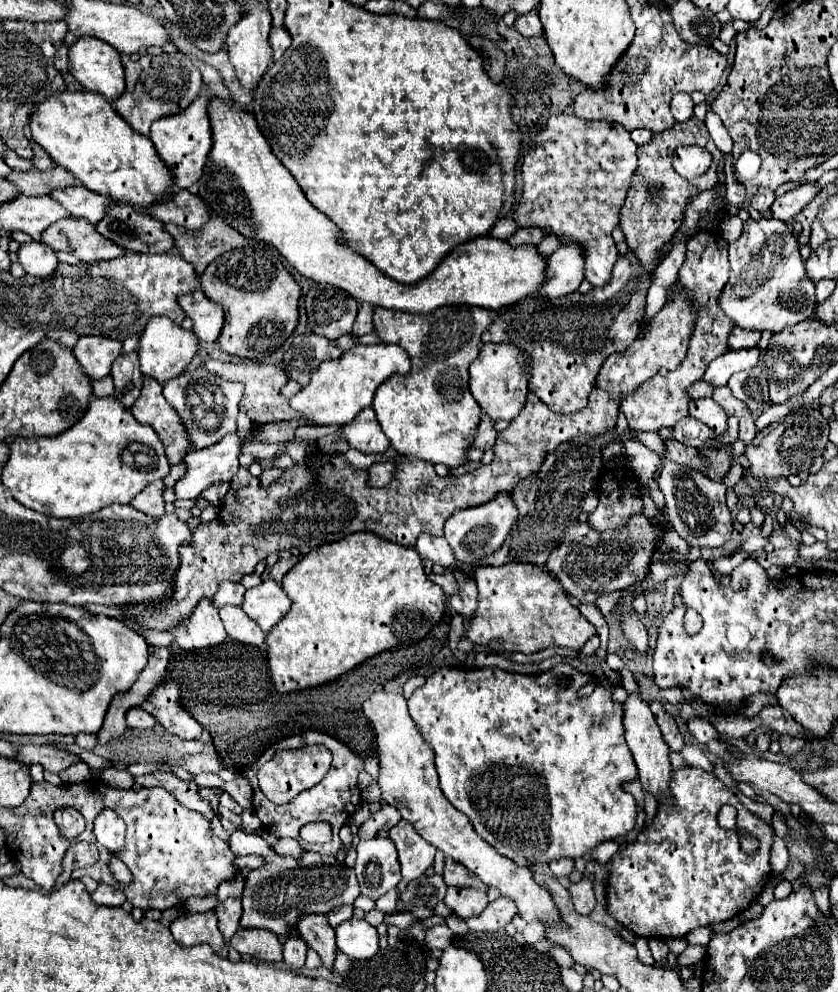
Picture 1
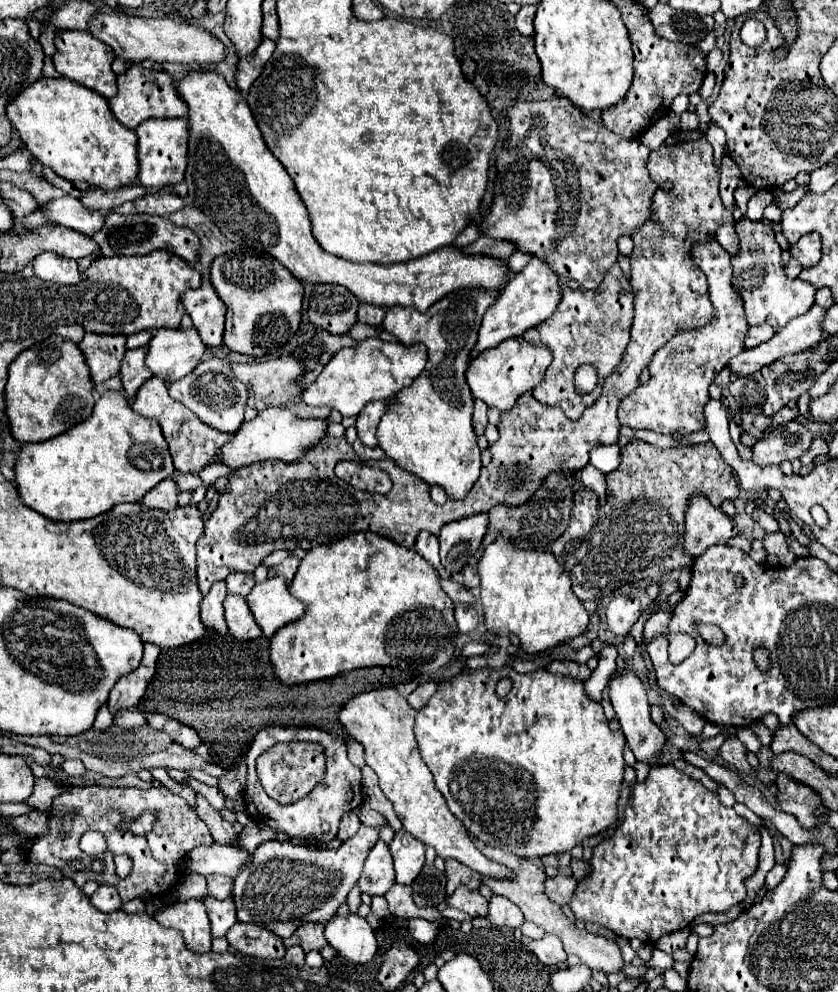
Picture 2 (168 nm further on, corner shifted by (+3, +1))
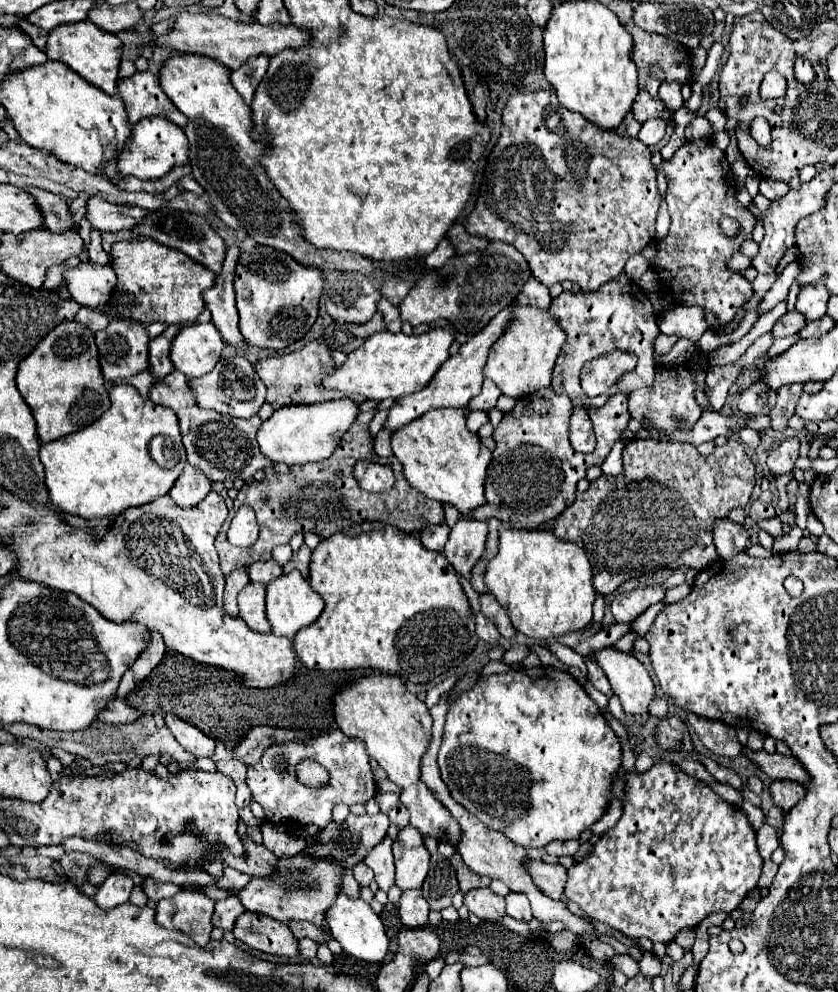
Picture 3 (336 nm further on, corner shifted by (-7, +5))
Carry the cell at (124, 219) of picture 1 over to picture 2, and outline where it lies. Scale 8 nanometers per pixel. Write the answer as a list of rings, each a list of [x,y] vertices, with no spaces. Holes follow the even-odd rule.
[[[107,214],[105,226],[91,236],[101,254],[105,256],[115,256],[115,254],[149,254],[153,250],[167,250],[177,256],[181,256],[185,262],[195,264],[197,262],[197,252],[201,250],[201,244],[197,240],[197,234],[185,226],[177,226],[167,218],[161,216],[151,216],[151,214]]]

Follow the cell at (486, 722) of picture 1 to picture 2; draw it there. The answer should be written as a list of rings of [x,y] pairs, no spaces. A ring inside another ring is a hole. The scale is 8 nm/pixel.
[[[497,668],[497,670],[475,670],[475,672],[461,672],[449,682],[441,682],[439,690],[431,696],[429,704],[417,712],[417,724],[415,724],[415,736],[421,748],[421,756],[429,770],[435,776],[435,784],[439,792],[443,794],[451,814],[463,822],[467,832],[481,840],[483,844],[489,844],[493,848],[501,848],[505,852],[513,852],[521,858],[541,858],[545,854],[561,854],[569,852],[573,846],[581,844],[585,838],[591,838],[611,824],[617,822],[617,800],[619,800],[619,790],[623,782],[623,772],[625,772],[625,760],[623,760],[623,746],[625,746],[625,736],[621,730],[611,730],[609,722],[603,714],[601,704],[595,704],[583,690],[583,682],[573,680],[569,676],[561,674],[551,674],[547,670],[535,670],[529,674],[519,674],[513,668]],[[501,678],[511,678],[513,688],[505,698],[497,698],[495,694],[495,684]]]

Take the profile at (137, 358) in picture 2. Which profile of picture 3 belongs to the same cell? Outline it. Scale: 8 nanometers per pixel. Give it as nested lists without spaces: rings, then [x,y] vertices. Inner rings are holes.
[[[167,328],[161,336],[153,338],[149,342],[149,372],[155,378],[163,378],[169,372],[173,372],[173,364],[169,360],[169,348],[171,348],[171,340],[175,338],[179,328]]]

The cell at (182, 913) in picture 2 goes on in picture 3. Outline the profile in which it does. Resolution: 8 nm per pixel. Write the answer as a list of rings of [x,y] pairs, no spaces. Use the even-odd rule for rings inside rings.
[[[179,890],[169,900],[157,902],[157,920],[165,928],[177,928],[193,938],[199,948],[205,948],[211,940],[211,916],[215,902],[201,892]]]

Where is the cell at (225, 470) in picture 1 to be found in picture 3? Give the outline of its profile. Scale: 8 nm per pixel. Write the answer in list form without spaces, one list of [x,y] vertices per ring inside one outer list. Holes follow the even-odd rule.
[[[349,398],[327,400],[321,404],[291,404],[273,412],[257,432],[259,450],[273,462],[283,462],[287,466],[325,460],[337,448],[343,432],[353,424],[359,408]]]

